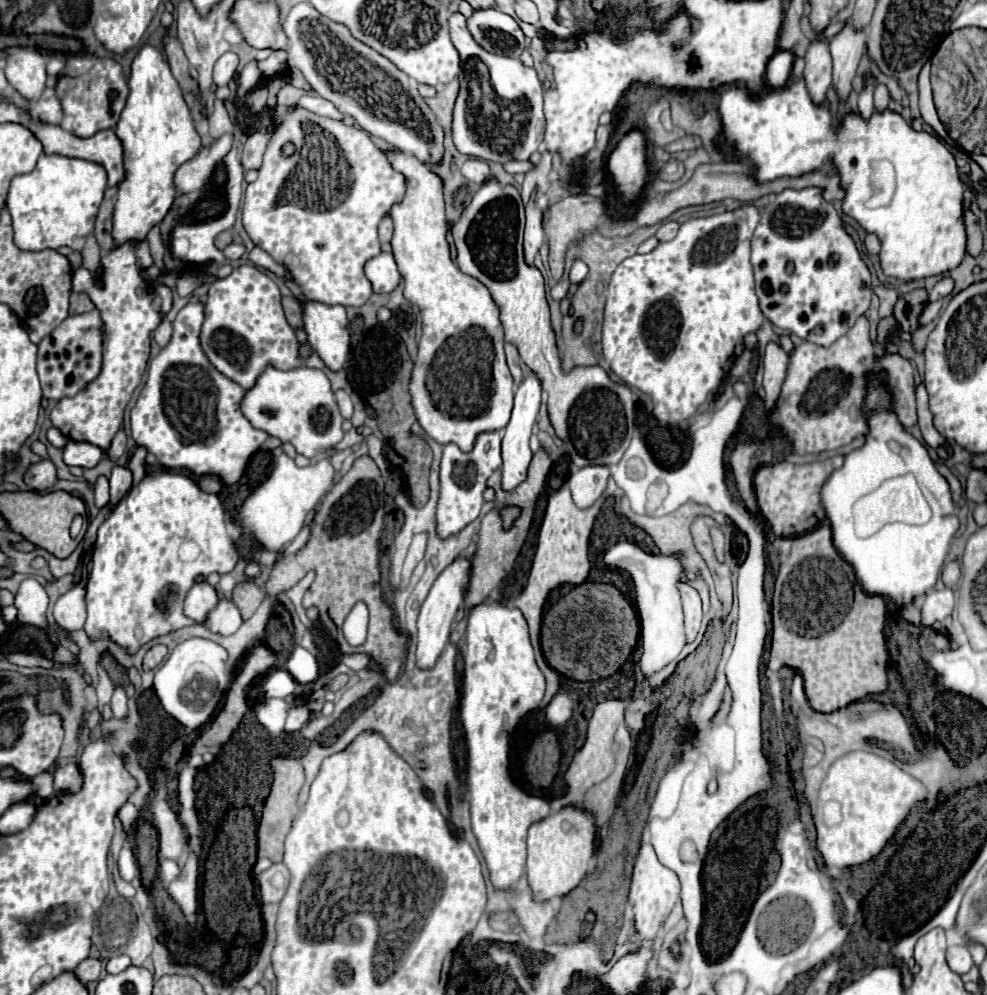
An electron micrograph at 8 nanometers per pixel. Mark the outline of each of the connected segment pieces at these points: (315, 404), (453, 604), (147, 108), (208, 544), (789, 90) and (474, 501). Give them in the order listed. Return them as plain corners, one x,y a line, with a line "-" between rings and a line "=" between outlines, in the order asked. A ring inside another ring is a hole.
300,366
294,370
266,368
254,382
250,390
244,392
240,402
242,414
258,430
268,432
270,436
290,442
298,454
312,458
318,450
336,446
342,436
342,416
338,412
334,392
322,370
=
458,556
450,568
446,568
434,582
428,598
424,600
418,616
418,646
416,646
416,666
420,670
430,670
434,668
438,656
442,654
444,646
448,644
448,634
450,634
450,624
454,622
454,616
464,602
466,594
466,584
470,578
470,560
464,556
=
146,44
132,62
130,96
116,126
116,136
122,140
124,146
124,168
126,168
126,178
118,186
118,200
114,208
114,240
118,246
122,244
122,240
126,240
126,236
146,236
148,230
168,214
176,196
176,188
172,182
174,172
178,170
180,164
190,160
200,150
200,136
194,128
194,118
184,102
180,84
172,76
170,64
162,48
158,46
=
158,472
158,474
146,474
142,478
140,484
136,484
134,488
130,488
130,494
124,496
118,506
112,510
112,514
104,520
104,524
98,528
98,538
96,538
96,544
94,544
94,550
92,550
92,570
90,570
90,576
88,576
88,582
86,582
86,626
84,630
88,632
88,636
92,640
98,640
98,638
110,638
114,640
116,644
124,646
130,654
134,654
142,644
150,642
152,638
156,636
164,636
172,630
178,630
178,628
184,628
184,626
190,626
192,620
184,616
182,612
182,604
184,604
184,596
186,592
192,588
192,584
196,582
196,576
208,576
216,570
216,574
228,574
234,570
238,562
238,552
228,536
228,530
226,530
226,522
224,522
224,506
220,502
220,498
216,494
208,494
208,492
202,492
198,488
198,484
184,476
184,474
172,474
172,472
=
804,80
788,82
784,88
778,90
764,90
758,96
750,94
746,88
732,86
720,98
720,120
722,120
722,140
730,146
732,154
736,154
744,164
752,166
754,170
750,176
762,184
782,176
802,176
808,172
822,170
824,162
830,160
834,172
840,176
840,188
844,190
842,200
842,214
854,218
866,232
876,234
882,248
880,248
880,268
886,276
900,278
900,280
920,280
936,274
944,274
964,260
966,254
966,232
963,220
963,195
967,186
960,178
959,168
954,156
928,132
916,132
912,126
896,112
884,110
864,120
860,114
844,114
838,128
832,128
832,116
828,110
828,102
814,104
-
872,160
888,160
894,168
894,194
890,204
880,208
866,208
864,202
870,198
870,162
=
486,432
478,436
474,452
462,452
456,444
444,446
442,462
440,462
440,500
436,504
436,534
438,538
450,538
466,528
480,516
482,508
482,492
486,488
488,478
496,468
502,466
500,458
500,442
502,432

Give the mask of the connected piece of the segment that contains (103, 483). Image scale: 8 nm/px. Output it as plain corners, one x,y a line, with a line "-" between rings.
100,476
98,482
94,484
94,496
96,496
96,506
98,508
104,508
108,502
110,502
110,494
108,494
108,478

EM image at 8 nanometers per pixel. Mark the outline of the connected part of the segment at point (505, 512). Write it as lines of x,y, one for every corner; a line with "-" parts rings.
502,506
500,508
500,518
502,518
504,530
510,530
512,524
520,518
520,508
518,506

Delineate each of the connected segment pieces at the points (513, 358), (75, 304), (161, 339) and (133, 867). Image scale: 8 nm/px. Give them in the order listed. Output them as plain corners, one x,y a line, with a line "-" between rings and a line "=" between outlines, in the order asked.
506,344
506,358
508,358
508,368
514,376
514,382
520,384
522,380
522,370
520,370
520,354
518,354
518,348
514,344
=
72,292
72,296
70,296
70,314
82,314
82,312
90,312
90,310
94,310
94,304
88,298
88,294
=
164,318
164,320
160,322
160,326
154,330
154,340
158,342
160,348
164,348
164,346
170,342
170,336
172,336
172,324
=
126,842
124,848
120,850
118,870
120,870
120,876
122,876
126,882
132,882
136,876
140,876
140,868
138,868
138,864
136,864
134,850
132,850
132,846
128,846
128,842

